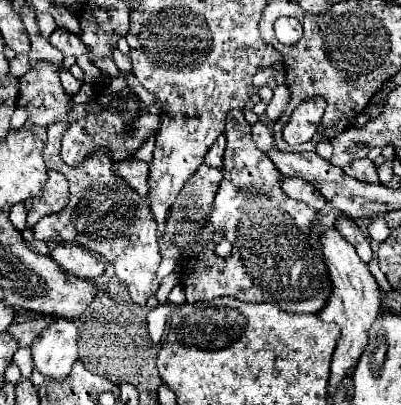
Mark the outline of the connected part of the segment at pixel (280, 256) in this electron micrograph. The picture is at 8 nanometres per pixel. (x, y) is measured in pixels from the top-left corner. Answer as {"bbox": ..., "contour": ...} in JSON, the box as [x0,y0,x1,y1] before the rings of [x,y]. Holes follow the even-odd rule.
{"bbox":[173,109,331,313],"contour":[[[233,109],[233,113],[229,113],[225,137],[225,177],[217,189],[209,225],[199,235],[177,235],[173,239],[177,247],[189,247],[199,241],[207,243],[207,249],[199,255],[199,263],[187,265],[181,273],[187,301],[197,303],[203,299],[233,297],[251,303],[273,301],[285,313],[317,313],[329,297],[331,281],[321,253],[311,249],[307,241],[315,211],[283,193],[279,185],[281,173],[277,173],[273,161],[255,147],[251,125],[245,121],[243,111]],[[217,229],[223,229],[225,237],[233,243],[233,253],[227,259],[213,255],[211,237]]]}

